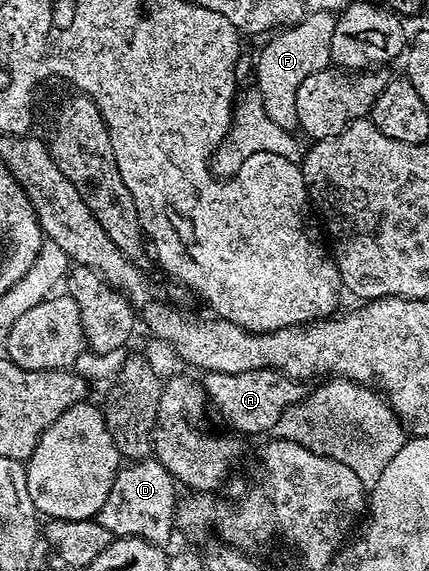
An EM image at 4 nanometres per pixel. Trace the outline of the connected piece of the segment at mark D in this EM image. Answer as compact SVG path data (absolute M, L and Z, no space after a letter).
M155 457L125 462L116 472L114 481L110 485L110 493L106 493L106 501L94 518L103 528L108 529L113 537L145 539L147 543L168 545L172 539L172 531L174 532L176 527L176 504L178 502L176 490L178 490L176 480Z

